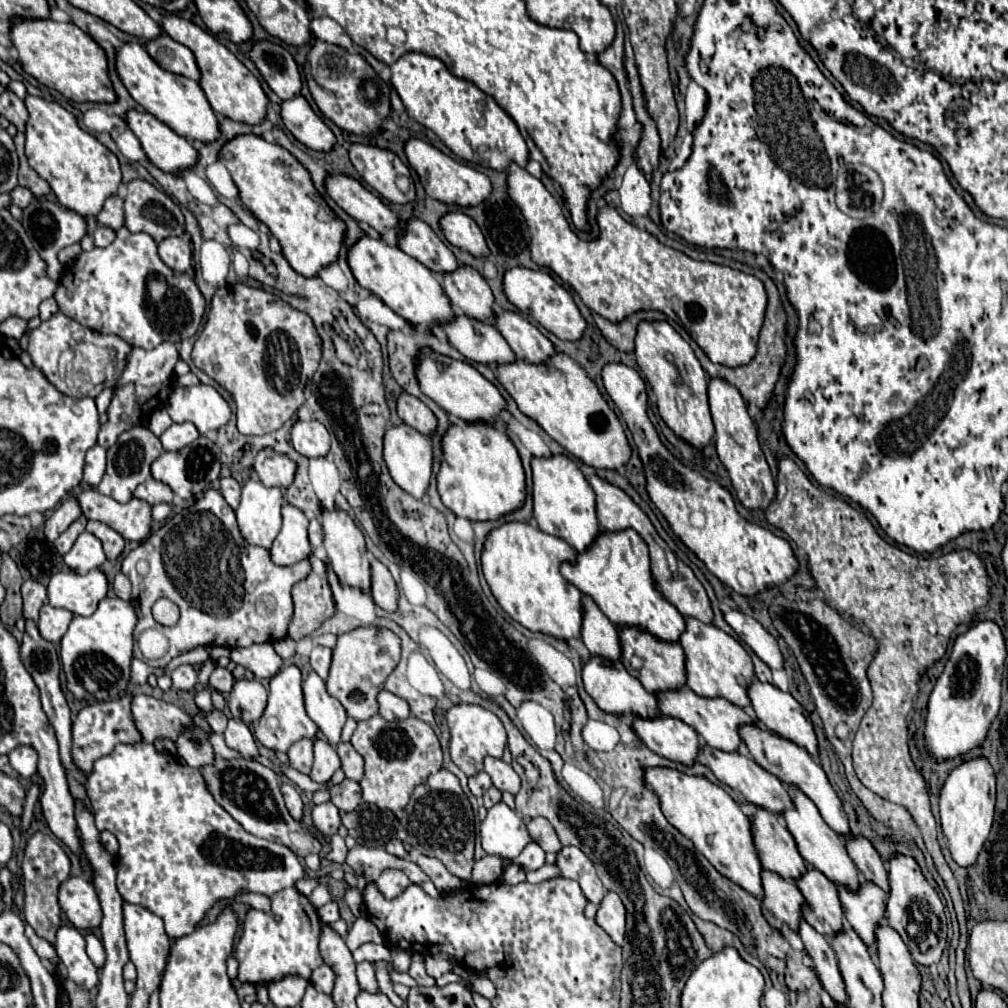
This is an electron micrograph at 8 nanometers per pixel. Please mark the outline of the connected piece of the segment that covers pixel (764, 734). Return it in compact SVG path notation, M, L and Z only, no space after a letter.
M747 724L745 728L741 728L741 738L745 742L745 746L749 748L751 756L755 758L755 762L759 766L763 766L767 772L775 774L781 782L785 784L791 784L791 786L797 786L809 800L815 802L815 806L819 808L823 820L843 838L849 838L851 836L851 828L849 828L849 820L843 812L843 806L841 806L841 800L839 796L835 794L833 786L829 784L825 772L821 766L817 766L817 762L797 744L789 742L789 740L783 740L779 738L777 734L765 730L765 728L759 728L759 724Z

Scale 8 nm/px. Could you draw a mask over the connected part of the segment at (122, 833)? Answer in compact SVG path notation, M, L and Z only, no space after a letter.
M119 744L111 754L99 758L93 774L87 778L87 794L97 828L109 830L119 840L117 888L123 900L141 904L157 914L165 922L165 932L171 940L191 934L201 916L205 916L205 908L209 908L217 896L233 896L237 888L271 896L305 876L299 858L289 848L245 832L245 828L215 802L199 770L189 768L175 754L157 752L153 744Z

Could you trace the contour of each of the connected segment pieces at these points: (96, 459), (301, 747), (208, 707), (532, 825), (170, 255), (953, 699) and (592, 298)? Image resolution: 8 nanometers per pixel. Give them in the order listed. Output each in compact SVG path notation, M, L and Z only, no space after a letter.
M95 444L93 448L87 450L83 482L87 486L93 486L95 488L101 482L101 476L103 474L105 474L105 448L101 448L99 444Z
M299 740L287 750L289 766L299 770L301 774L309 774L313 766L313 740Z
M203 688L203 690L199 690L199 692L195 692L195 702L197 702L197 706L201 708L203 712L209 714L209 712L213 712L213 704L211 700L211 694Z
M533 818L529 824L527 824L527 830L531 834L531 838L545 850L545 852L559 852L563 846L559 842L559 836L555 832L555 828L549 824L547 818Z
M181 236L163 238L157 244L157 248L159 248L161 260L169 264L169 268L173 268L175 272L191 272L191 266L193 266L191 244L185 242Z
M979 622L955 640L953 652L937 678L927 704L923 732L927 756L937 762L945 762L985 742L987 730L999 712L1005 658L1005 640L995 622Z
M511 162L507 168L507 194L519 206L529 226L529 232L531 232L529 248L531 248L533 262L553 270L561 280L565 280L579 294L583 304L589 306L593 312L597 312L599 316L605 316L607 320L623 320L625 316L629 316L629 312L659 310L671 318L677 318L681 326L685 328L685 332L689 332L689 336L701 346L701 350L709 356L711 362L735 368L735 366L749 364L749 360L753 360L757 352L757 336L763 324L765 308L767 308L767 294L765 294L761 280L741 270L733 270L729 266L693 260L685 256L683 252L661 244L649 232L623 220L615 206L599 208L597 212L599 238L581 240L569 228L569 222L563 216L561 206L547 192L543 182L531 176L525 168L517 166L515 162Z

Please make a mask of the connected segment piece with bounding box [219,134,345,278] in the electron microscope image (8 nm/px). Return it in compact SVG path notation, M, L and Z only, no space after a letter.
M245 134L227 142L219 154L233 182L239 188L243 206L279 240L291 268L305 278L313 278L321 268L337 262L345 238L345 222L335 216L323 196L313 186L309 170L283 146L259 136Z

